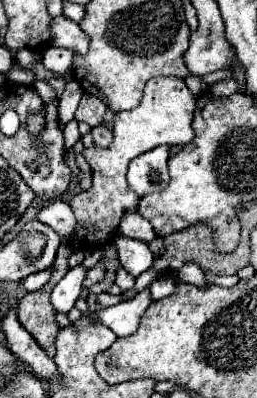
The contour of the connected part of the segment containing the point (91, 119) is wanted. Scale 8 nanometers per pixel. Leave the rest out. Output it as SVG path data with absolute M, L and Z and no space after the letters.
M85 93L77 111L75 111L75 119L78 122L87 123L92 128L101 124L105 111L107 111L107 107L99 97Z

